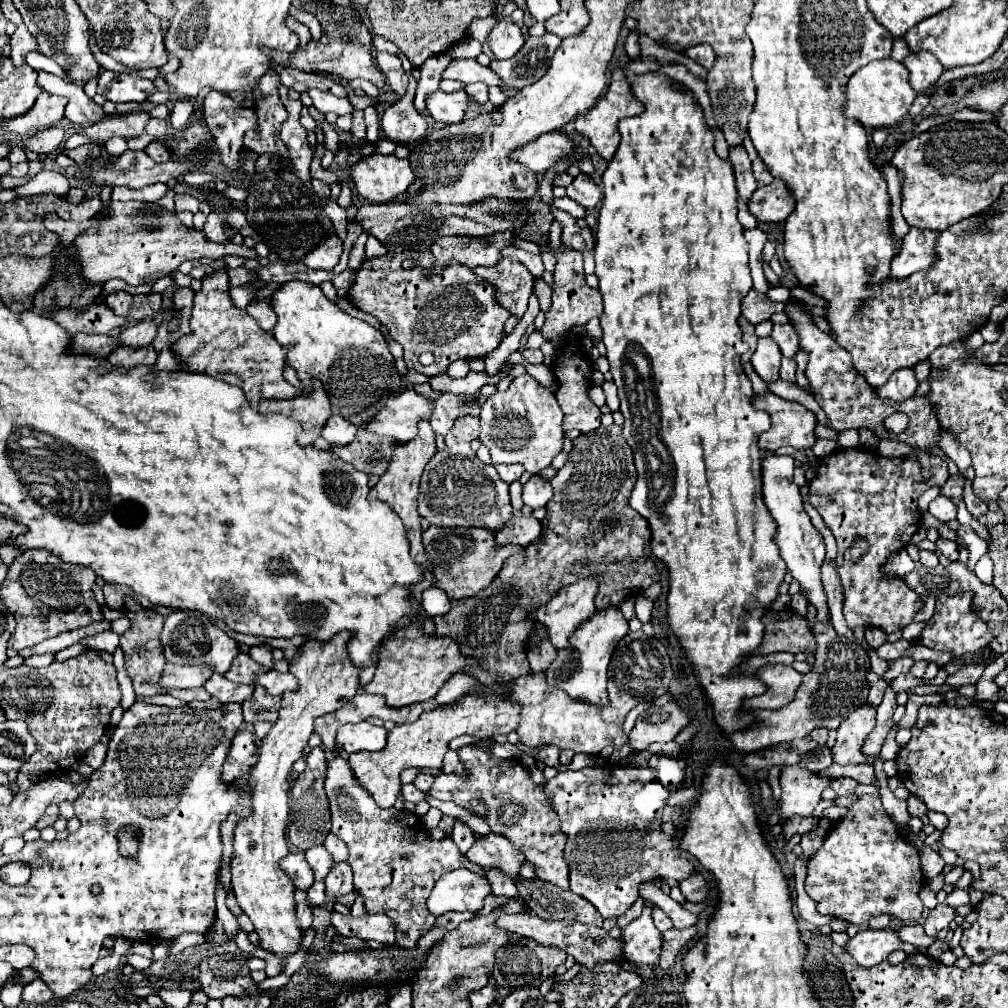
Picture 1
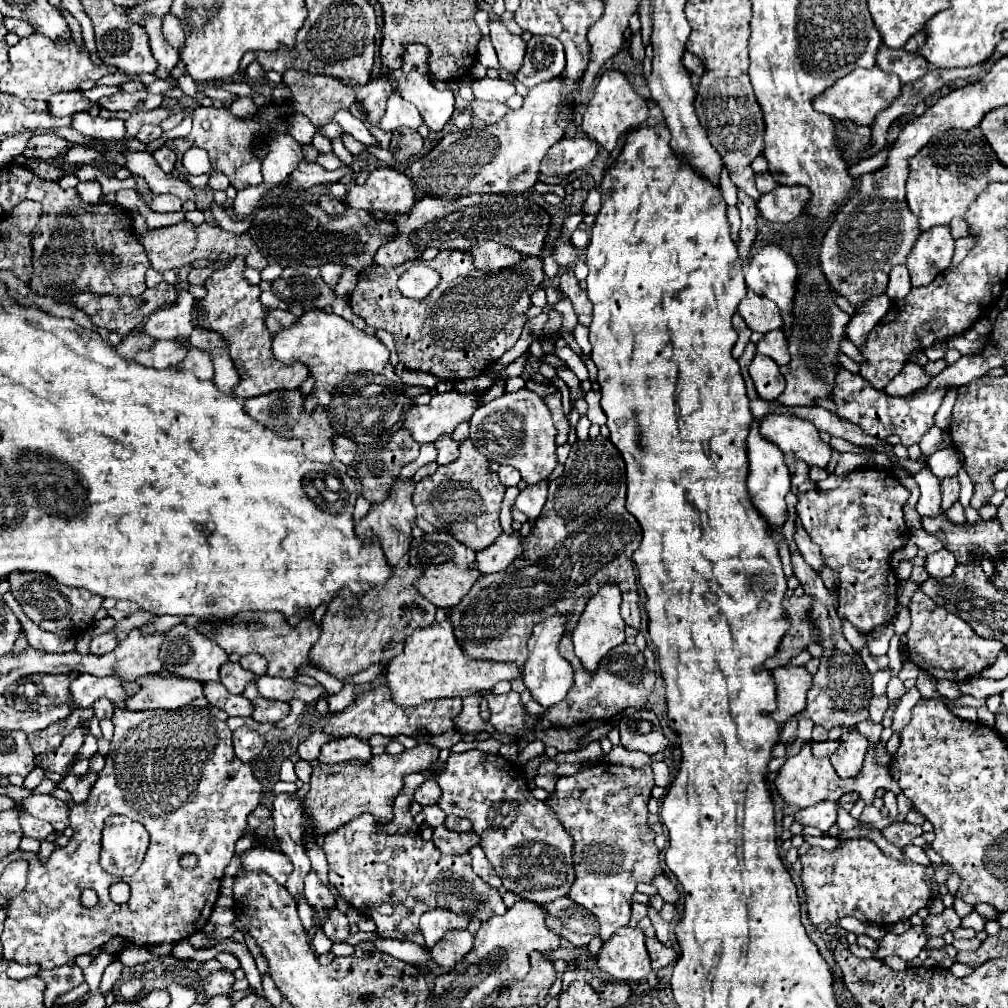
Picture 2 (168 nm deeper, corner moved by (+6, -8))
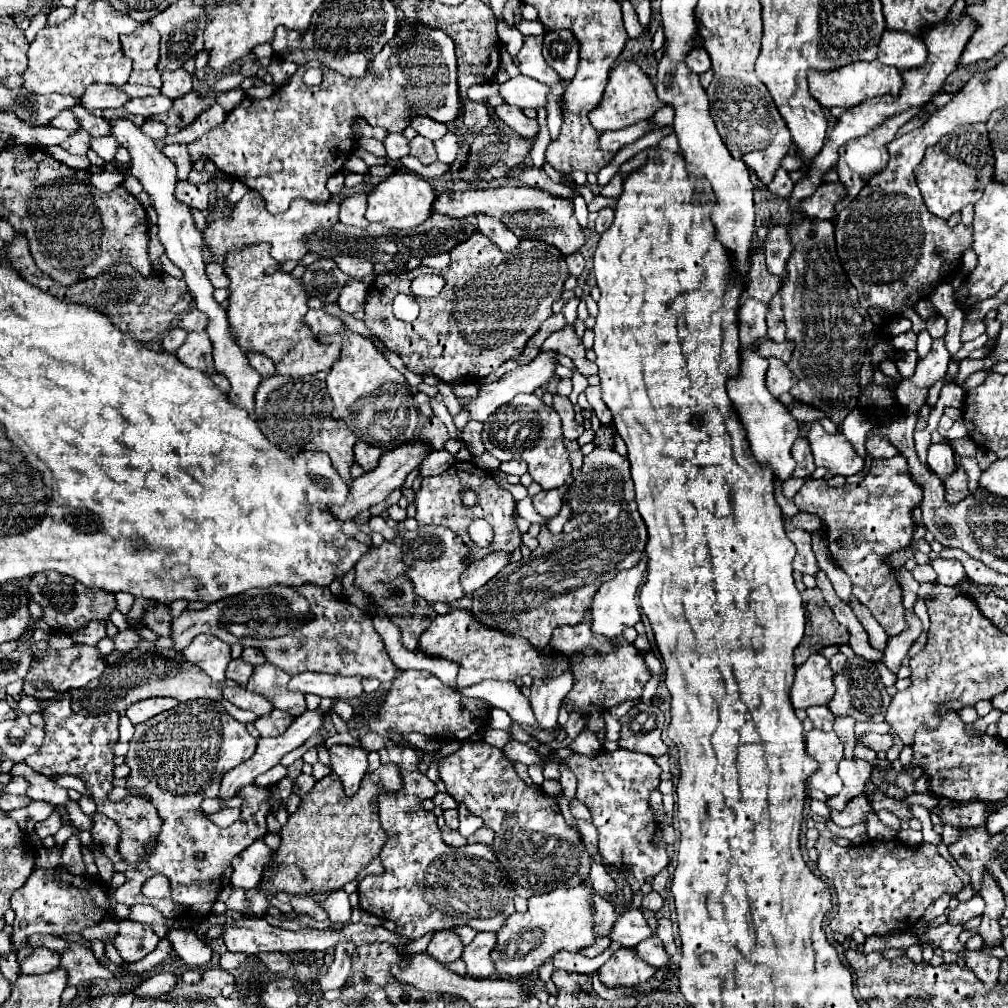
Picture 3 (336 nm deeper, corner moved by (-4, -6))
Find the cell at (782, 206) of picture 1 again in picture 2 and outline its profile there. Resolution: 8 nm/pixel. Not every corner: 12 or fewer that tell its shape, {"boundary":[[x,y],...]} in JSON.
{"boundary":[[776,186],[758,200],[770,222],[802,214],[804,186]]}

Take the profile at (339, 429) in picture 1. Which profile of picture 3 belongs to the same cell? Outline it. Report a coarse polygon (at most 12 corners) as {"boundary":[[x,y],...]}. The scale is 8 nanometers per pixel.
{"boundary":[[360,440],[354,446],[356,462],[368,472],[378,466],[382,450]]}

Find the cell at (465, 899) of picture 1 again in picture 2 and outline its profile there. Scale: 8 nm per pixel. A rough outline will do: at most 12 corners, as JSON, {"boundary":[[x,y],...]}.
{"boundary":[[430,908],[420,916],[426,948],[446,930],[466,928],[470,918],[448,908]]}

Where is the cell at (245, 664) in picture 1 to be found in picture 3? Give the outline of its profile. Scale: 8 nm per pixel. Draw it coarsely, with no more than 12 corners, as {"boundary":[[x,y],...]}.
{"boundary":[[238,658],[230,660],[226,678],[246,686],[254,666]]}

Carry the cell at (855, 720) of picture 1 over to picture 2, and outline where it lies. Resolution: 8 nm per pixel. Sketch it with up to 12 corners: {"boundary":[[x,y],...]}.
{"boundary":[[858,730],[840,736],[830,762],[842,778],[860,772],[866,736]]}

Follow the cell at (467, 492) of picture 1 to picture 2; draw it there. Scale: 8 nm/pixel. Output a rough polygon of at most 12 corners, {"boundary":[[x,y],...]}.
{"boundary":[[470,438],[416,484],[416,524],[478,552],[506,488]]}

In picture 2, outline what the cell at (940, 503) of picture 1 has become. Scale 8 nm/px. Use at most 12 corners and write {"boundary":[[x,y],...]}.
{"boundary":[[920,470],[918,514],[940,516],[940,482],[930,470]]}

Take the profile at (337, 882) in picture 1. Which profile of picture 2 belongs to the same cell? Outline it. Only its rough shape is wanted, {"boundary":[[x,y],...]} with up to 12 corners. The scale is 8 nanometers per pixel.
{"boundary":[[326,908],[322,924],[332,940],[346,940],[348,918],[338,908]]}

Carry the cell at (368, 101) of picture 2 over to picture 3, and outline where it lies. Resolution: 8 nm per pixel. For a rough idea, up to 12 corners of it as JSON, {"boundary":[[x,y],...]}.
{"boundary":[[402,20],[364,78],[308,66],[190,144],[262,194],[328,202],[358,138],[458,118],[454,42]]}

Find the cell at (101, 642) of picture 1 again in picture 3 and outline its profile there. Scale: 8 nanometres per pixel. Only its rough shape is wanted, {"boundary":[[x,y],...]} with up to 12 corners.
{"boundary":[[122,630],[114,638],[118,652],[130,652],[142,636],[136,630]]}

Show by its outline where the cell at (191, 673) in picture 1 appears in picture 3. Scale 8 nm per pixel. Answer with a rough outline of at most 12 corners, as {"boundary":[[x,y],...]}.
{"boundary":[[148,698],[126,710],[130,722],[154,718],[174,708],[174,698]]}

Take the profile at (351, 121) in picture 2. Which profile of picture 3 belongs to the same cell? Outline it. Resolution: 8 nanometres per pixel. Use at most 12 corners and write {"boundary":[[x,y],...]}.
{"boundary":[[402,134],[384,140],[390,160],[410,154],[410,142]]}

